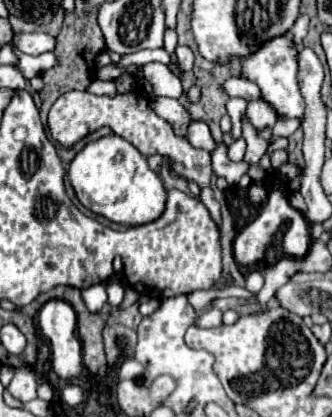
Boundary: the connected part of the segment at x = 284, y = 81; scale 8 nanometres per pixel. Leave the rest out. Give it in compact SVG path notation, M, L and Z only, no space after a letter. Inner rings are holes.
M284 32L280 36L270 36L266 38L256 52L242 56L242 76L252 80L262 94L262 100L268 102L280 118L302 118L306 104L304 96L300 92L300 82L298 82L298 48L292 42L292 32Z

